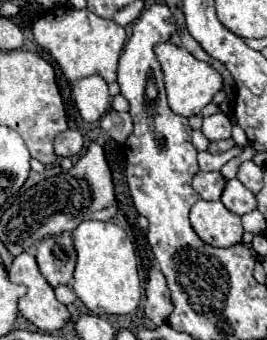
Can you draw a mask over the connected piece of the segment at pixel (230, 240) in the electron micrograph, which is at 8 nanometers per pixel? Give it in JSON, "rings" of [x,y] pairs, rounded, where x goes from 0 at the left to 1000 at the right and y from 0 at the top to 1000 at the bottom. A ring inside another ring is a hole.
{"rings":[[[742,588],[712,618],[727,682],[787,724],[861,729],[906,712],[914,671],[899,635],[861,624],[831,594]]]}

